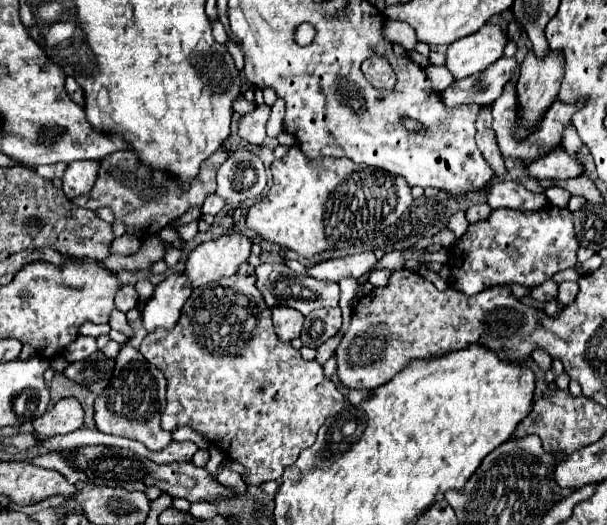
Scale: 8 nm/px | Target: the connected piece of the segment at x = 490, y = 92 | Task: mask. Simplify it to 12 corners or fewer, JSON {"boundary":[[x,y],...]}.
{"boundary":[[502,56],[442,92],[448,108],[488,106],[518,66]]}

